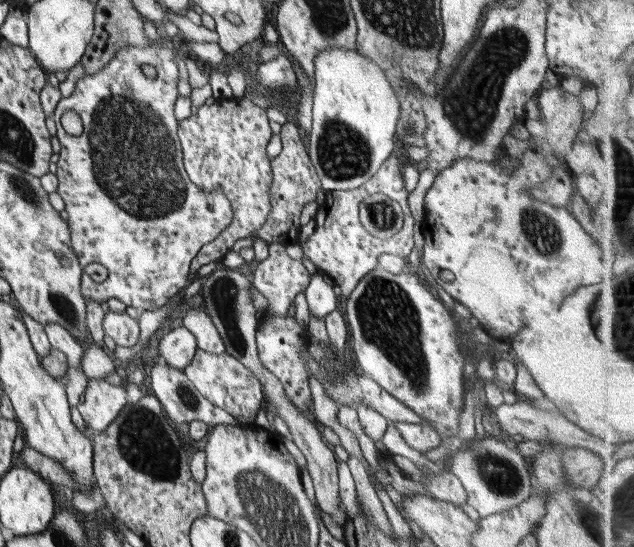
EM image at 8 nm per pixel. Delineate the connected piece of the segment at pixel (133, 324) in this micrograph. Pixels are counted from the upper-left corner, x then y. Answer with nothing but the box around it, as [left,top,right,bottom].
[102,312,141,347]

